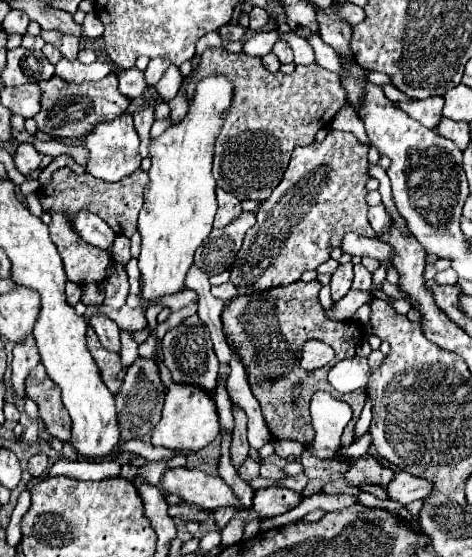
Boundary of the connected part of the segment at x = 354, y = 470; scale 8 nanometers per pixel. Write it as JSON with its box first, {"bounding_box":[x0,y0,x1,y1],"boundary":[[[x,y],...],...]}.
{"bounding_box":[345,454,395,488],"boundary":[[[369,454],[363,455],[361,458],[349,458],[349,470],[345,473],[345,480],[359,488],[361,483],[369,482],[369,484],[377,484],[377,486],[387,486],[395,472],[391,468],[385,468],[381,462]]]}

